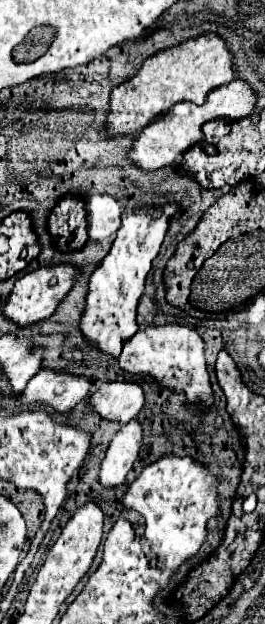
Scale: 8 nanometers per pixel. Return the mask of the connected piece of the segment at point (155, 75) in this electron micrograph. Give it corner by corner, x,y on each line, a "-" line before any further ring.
202,34
194,40
188,40
180,46
162,50
154,56
150,56
142,68
138,70
136,76
132,76
130,80
118,84
112,94
110,94
110,108
108,108
108,120
106,120
106,132
108,138
114,136
126,136
126,134
138,134
142,128
146,128
150,122
154,122
158,116
164,116
176,102
196,102
202,104
208,96
210,90
224,86
226,82
234,80
234,70
232,70
232,54
228,50
228,46
216,36
216,34

